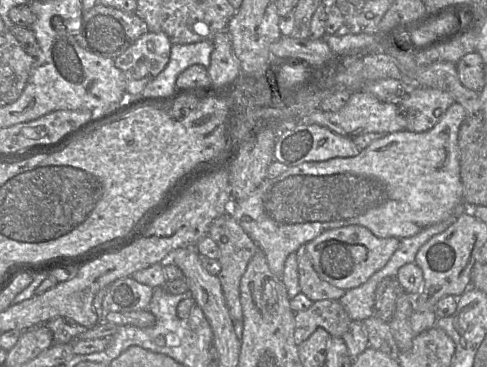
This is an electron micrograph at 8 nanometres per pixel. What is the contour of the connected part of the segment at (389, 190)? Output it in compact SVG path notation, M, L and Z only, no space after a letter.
M459 103L452 104L437 124L428 131L415 133L401 130L384 135L382 138L373 141L355 157L332 158L322 162L305 162L295 167L289 167L283 174L276 178L266 179L250 196L242 201L232 202L229 213L241 226L245 233L264 252L268 266L272 273L282 279L284 265L287 257L295 253L301 245L305 245L319 236L326 230L344 227L348 225L359 225L370 230L378 238L408 238L421 232L423 229L439 223L453 214L462 214L467 205L463 200L463 184L460 177L460 150L458 135L461 124L466 117L465 108Z

